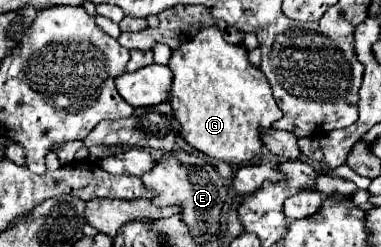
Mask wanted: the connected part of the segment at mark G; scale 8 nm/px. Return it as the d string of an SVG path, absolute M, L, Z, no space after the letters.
M202 27L192 41L172 51L168 67L174 73L170 105L172 111L176 113L176 119L180 121L180 137L190 147L194 147L196 151L200 151L210 159L226 161L232 165L242 165L252 161L262 151L264 145L260 131L270 129L272 123L282 117L282 113L276 101L272 99L272 89L264 73L248 63L246 49L242 45L232 45L224 41L222 33L216 27Z

